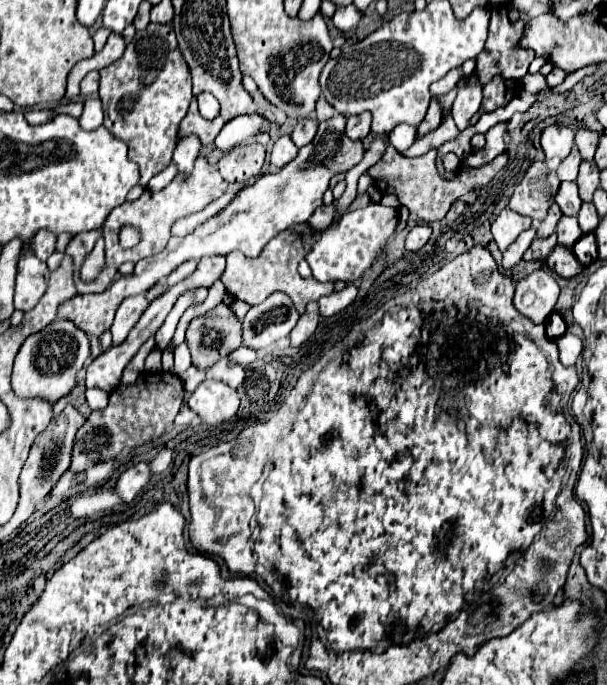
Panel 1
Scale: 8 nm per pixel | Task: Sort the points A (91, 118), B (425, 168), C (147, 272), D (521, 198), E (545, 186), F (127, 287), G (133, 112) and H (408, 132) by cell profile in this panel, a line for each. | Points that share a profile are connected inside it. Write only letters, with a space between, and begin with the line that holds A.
A
B
C F
D E
G
H

